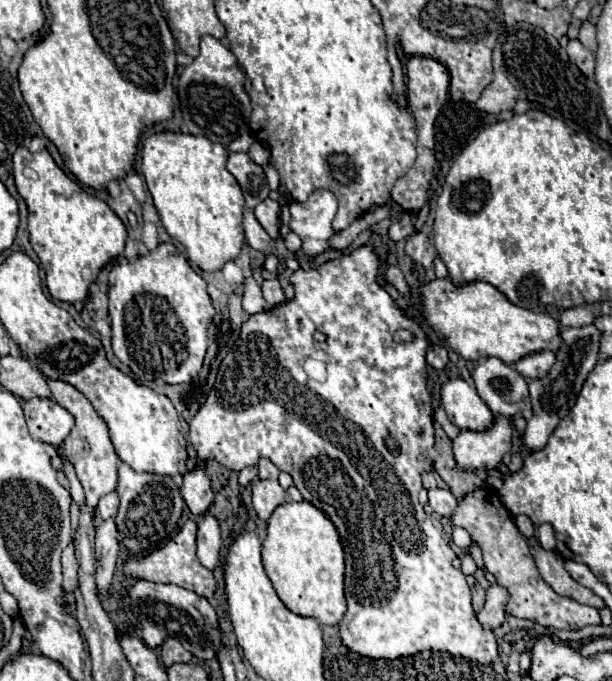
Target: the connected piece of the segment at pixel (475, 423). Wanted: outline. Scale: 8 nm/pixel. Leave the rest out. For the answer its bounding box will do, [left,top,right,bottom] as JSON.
[440,378,494,430]

